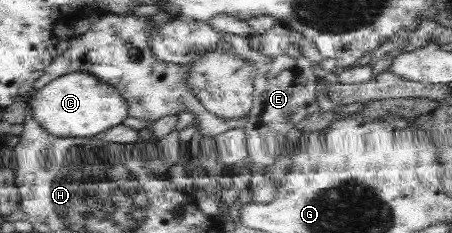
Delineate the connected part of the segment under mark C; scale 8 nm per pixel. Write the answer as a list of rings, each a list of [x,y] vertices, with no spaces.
[[[81,72],[68,73],[50,81],[35,94],[30,94],[26,102],[33,120],[56,138],[94,137],[121,125],[128,116],[126,99],[117,89]]]

